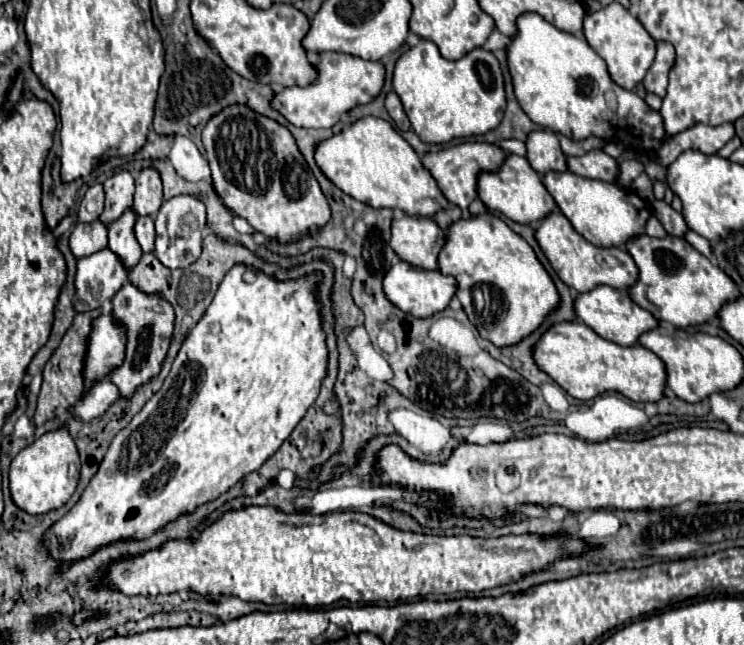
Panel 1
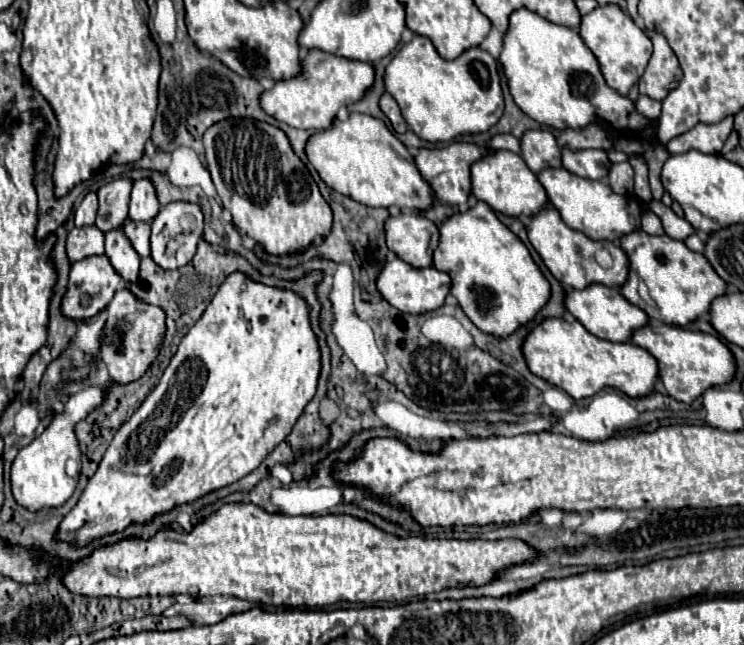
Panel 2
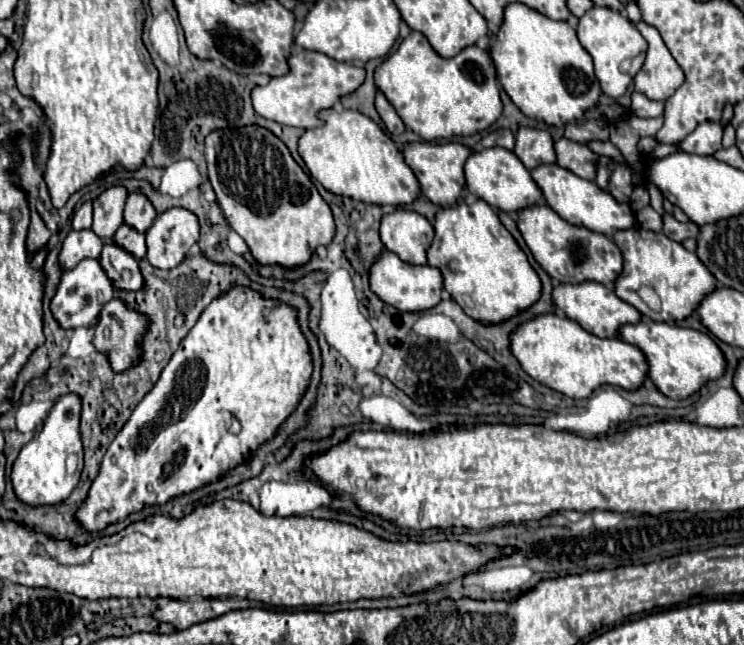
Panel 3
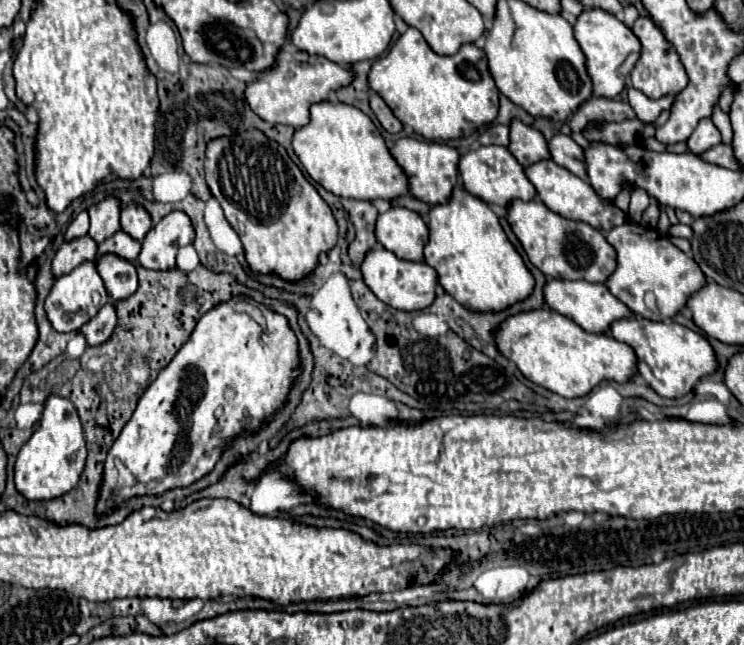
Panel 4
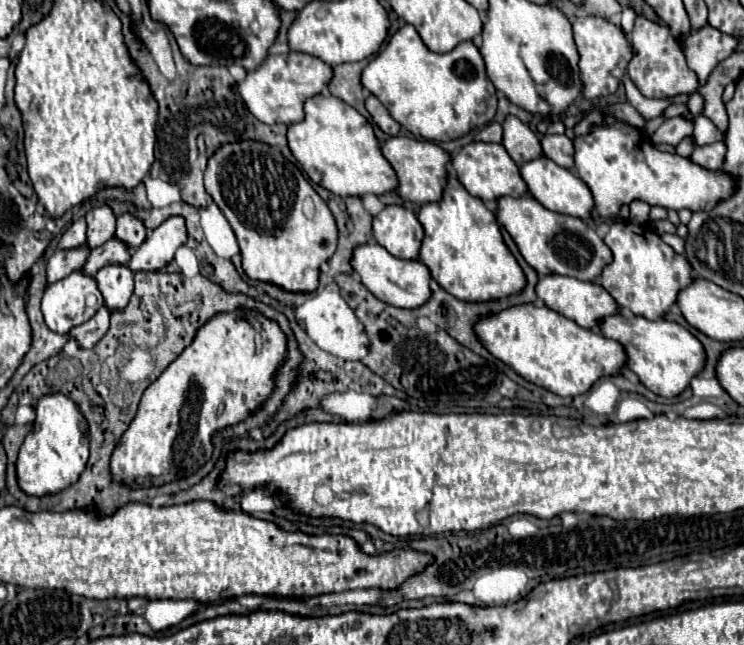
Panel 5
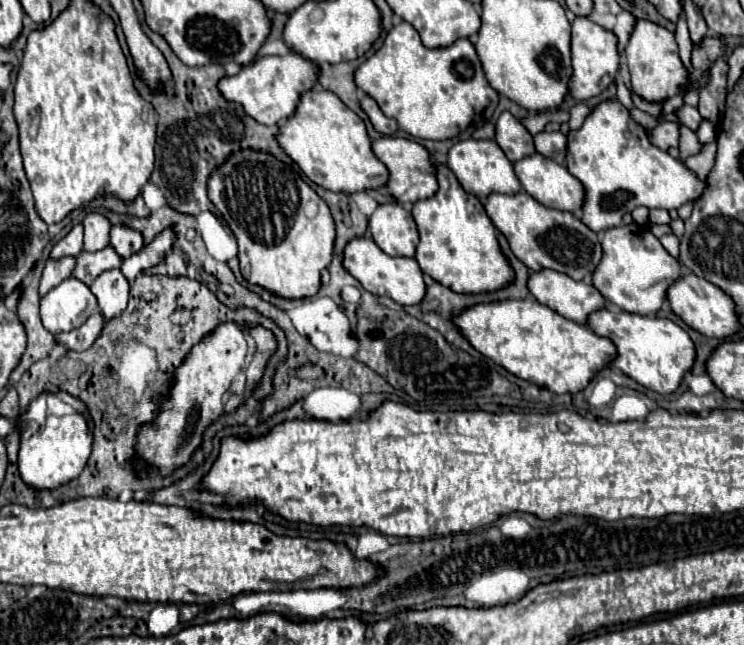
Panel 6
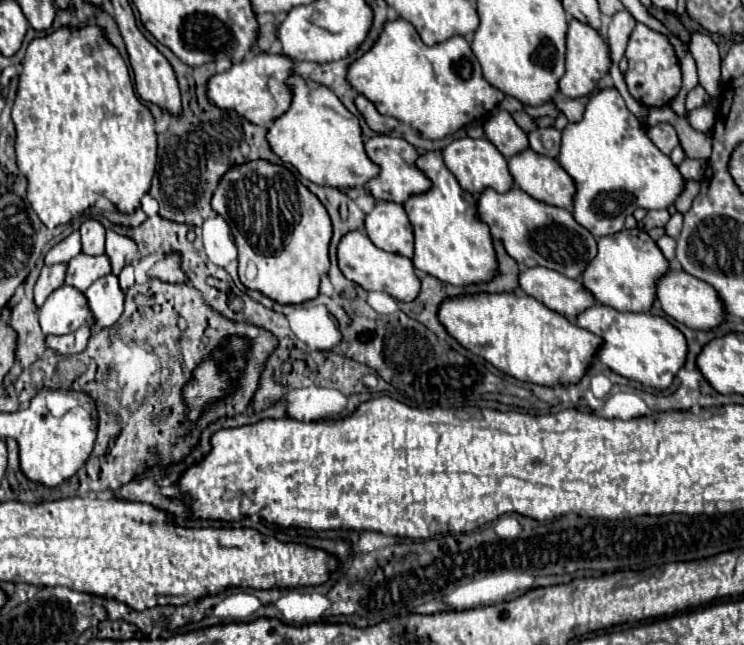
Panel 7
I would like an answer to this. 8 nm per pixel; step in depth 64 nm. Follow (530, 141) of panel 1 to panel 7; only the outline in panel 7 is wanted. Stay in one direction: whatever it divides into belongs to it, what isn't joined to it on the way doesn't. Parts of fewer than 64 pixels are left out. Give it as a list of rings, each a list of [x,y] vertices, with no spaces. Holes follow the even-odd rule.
[[[498,110],[484,122],[484,138],[490,140],[504,158],[510,158],[528,148],[526,132],[512,120],[510,112]]]

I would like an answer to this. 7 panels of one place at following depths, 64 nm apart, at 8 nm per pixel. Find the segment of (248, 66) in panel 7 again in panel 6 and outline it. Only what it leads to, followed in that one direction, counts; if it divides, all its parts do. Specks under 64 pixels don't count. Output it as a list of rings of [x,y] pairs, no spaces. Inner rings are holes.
[[[298,54],[288,56],[264,56],[242,66],[234,76],[222,76],[218,80],[218,92],[224,100],[236,102],[260,124],[278,124],[286,120],[296,110],[298,98],[304,90],[310,90],[318,78],[318,70],[310,60],[300,58]]]

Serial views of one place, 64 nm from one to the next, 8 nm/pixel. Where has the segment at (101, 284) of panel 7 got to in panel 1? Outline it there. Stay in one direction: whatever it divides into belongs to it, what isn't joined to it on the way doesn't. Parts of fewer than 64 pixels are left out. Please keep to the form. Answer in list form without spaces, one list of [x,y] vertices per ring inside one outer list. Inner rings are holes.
[[[128,208],[128,212],[120,216],[120,220],[108,226],[108,248],[120,258],[126,270],[132,270],[142,256],[140,244],[136,244],[136,238],[132,236],[134,222],[136,222],[136,214]]]

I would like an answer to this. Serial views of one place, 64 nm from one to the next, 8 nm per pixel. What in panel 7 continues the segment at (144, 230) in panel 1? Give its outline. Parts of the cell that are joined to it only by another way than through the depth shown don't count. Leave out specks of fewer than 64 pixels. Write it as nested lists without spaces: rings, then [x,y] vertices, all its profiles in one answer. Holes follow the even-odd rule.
[[[102,254],[102,256],[76,256],[68,262],[68,270],[66,270],[66,278],[64,278],[64,284],[66,286],[72,286],[80,292],[88,290],[88,286],[106,276],[108,274],[108,258]]]

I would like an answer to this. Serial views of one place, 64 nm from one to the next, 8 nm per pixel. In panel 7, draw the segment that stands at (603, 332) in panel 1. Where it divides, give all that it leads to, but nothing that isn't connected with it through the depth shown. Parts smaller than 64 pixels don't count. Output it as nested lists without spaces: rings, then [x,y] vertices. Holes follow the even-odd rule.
[[[542,266],[520,270],[518,284],[522,292],[534,296],[538,302],[566,316],[568,320],[576,318],[594,302],[592,294],[578,280],[570,280],[564,274]]]

